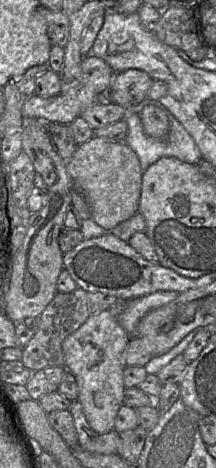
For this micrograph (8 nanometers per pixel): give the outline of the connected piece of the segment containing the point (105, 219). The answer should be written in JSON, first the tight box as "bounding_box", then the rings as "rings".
{"bounding_box":[66,136,143,231],"rings":[[[93,136],[77,146],[72,158],[66,161],[66,168],[72,181],[72,189],[85,198],[91,218],[106,231],[138,212],[143,170],[138,156],[125,142]]]}

